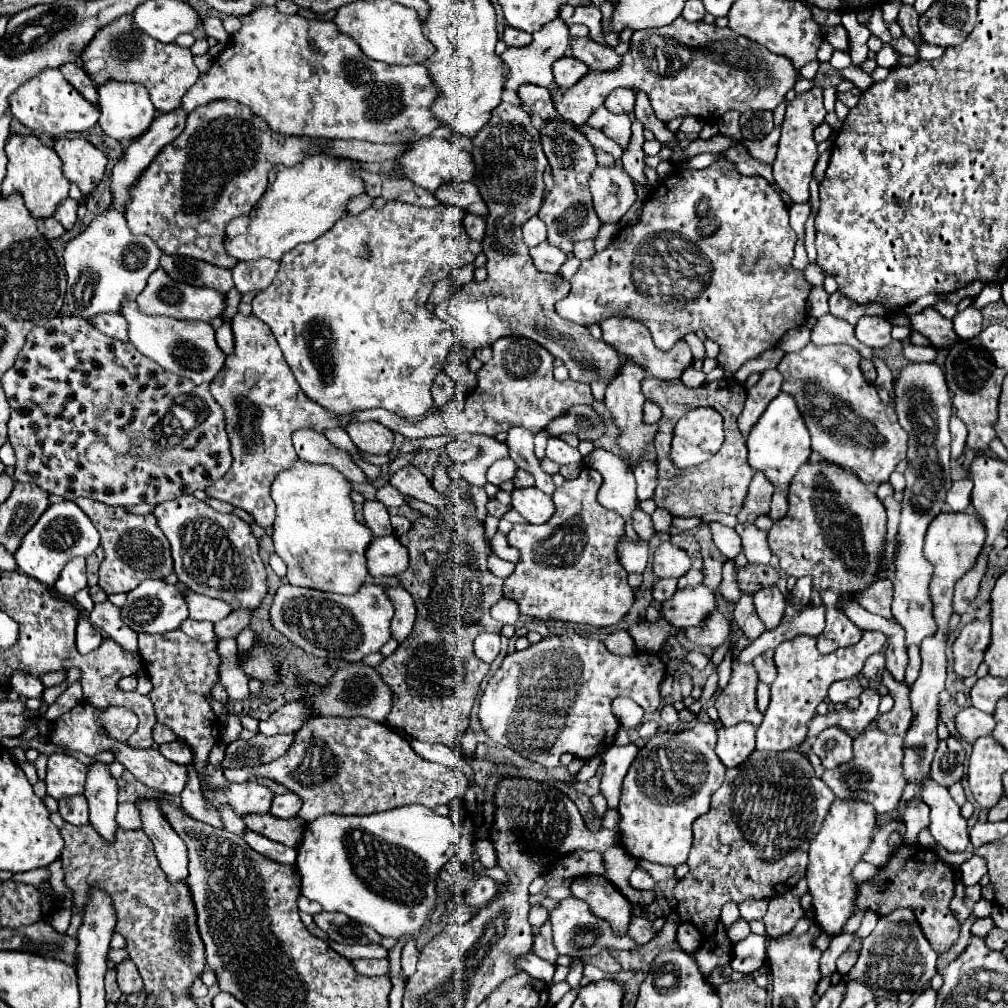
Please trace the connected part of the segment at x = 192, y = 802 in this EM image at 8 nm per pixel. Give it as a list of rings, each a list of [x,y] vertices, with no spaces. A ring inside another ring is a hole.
[[[191,773],[191,779],[187,785],[189,787],[185,787],[181,793],[183,811],[201,823],[207,823],[211,827],[221,827],[223,823],[219,819],[219,813],[215,807],[209,807],[209,803],[205,803],[205,799],[201,795],[201,785],[199,785],[199,779],[195,773]]]

